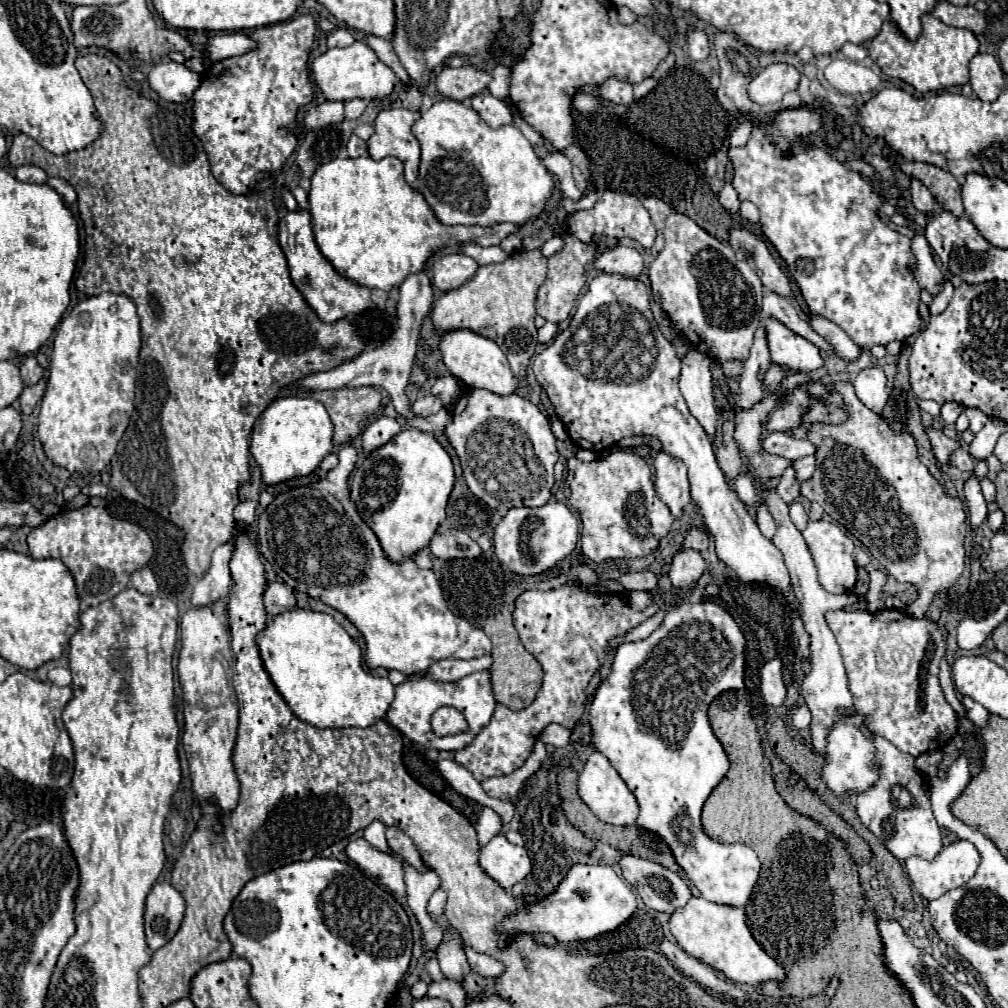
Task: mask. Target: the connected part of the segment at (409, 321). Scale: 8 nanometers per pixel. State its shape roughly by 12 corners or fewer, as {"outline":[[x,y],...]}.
{"outline":[[426,271],[400,285],[388,341],[292,389],[384,387],[408,427],[442,435],[450,415],[420,419],[404,393],[432,307]]}

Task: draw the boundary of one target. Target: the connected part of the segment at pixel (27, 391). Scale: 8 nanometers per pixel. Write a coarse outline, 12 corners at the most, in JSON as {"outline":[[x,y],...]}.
{"outline":[[46,377],[24,387],[20,411],[30,415],[46,389]]}

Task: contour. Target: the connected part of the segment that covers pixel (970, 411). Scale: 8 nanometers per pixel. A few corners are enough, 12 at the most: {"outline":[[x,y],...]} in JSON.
{"outline":[[968,407],[970,431],[978,433],[988,421],[986,413]]}

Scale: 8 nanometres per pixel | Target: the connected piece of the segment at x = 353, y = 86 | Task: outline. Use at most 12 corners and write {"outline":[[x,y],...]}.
{"outline":[[362,41],[312,61],[328,101],[384,99],[396,75]]}

